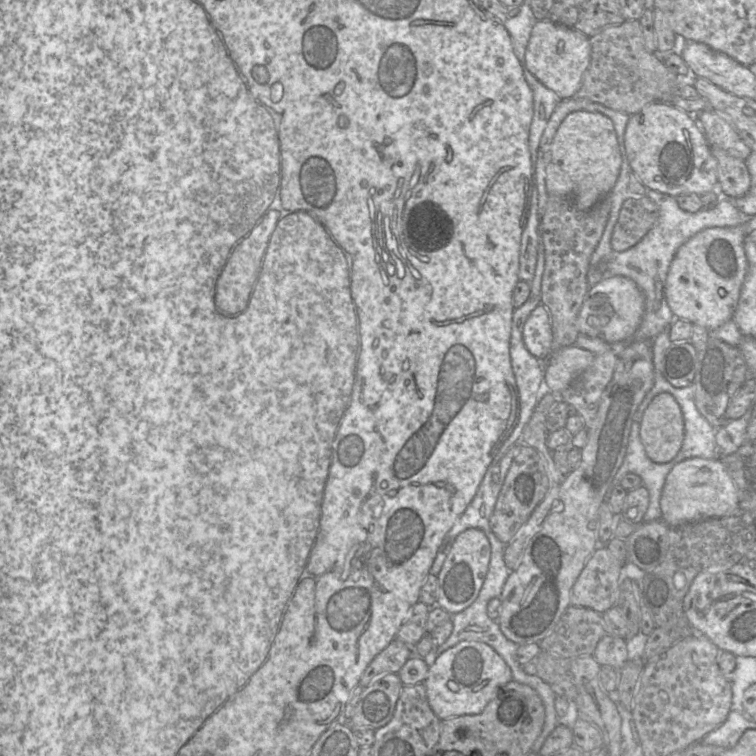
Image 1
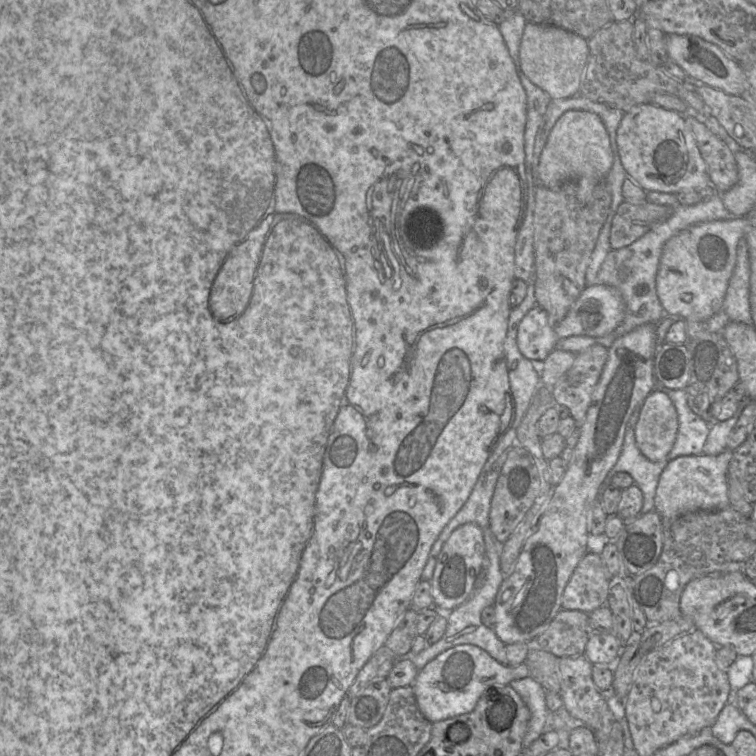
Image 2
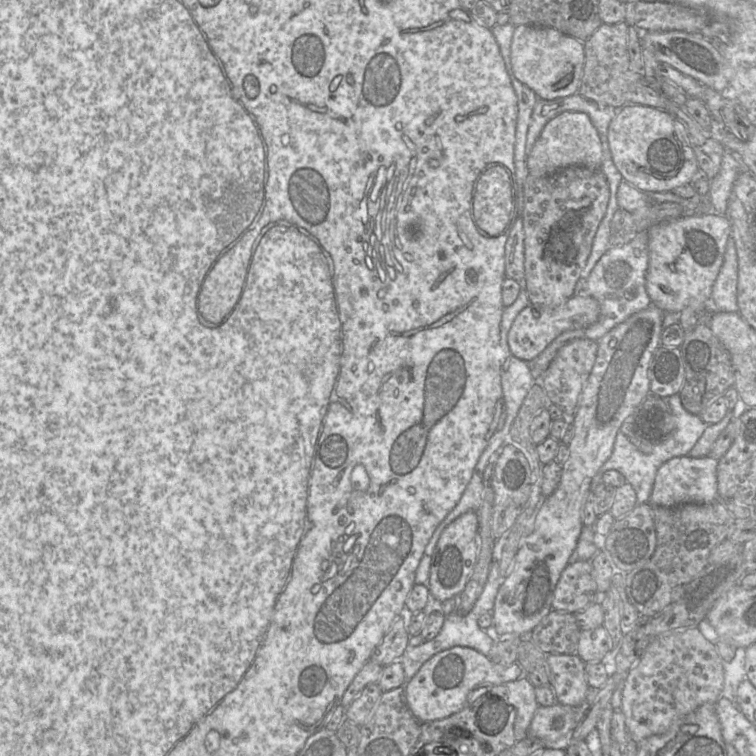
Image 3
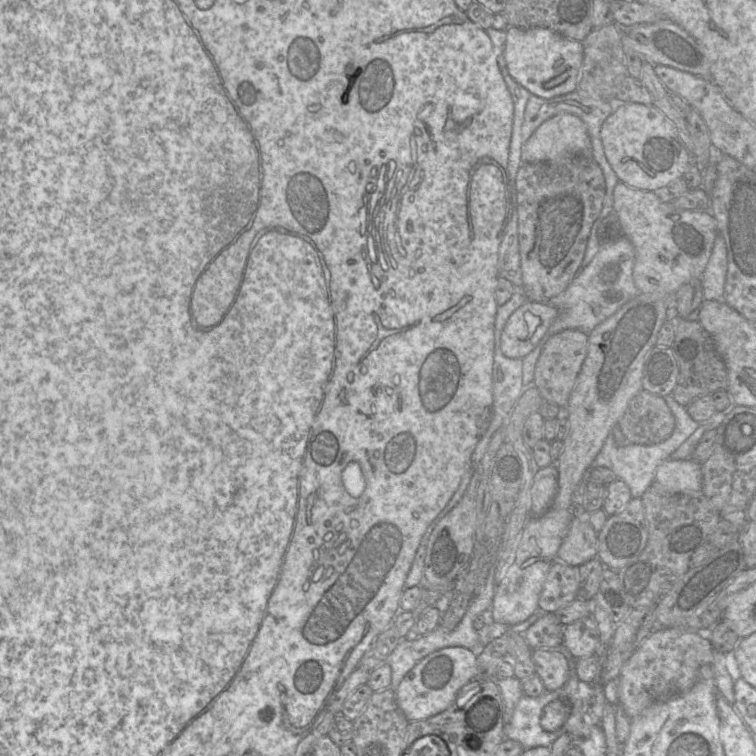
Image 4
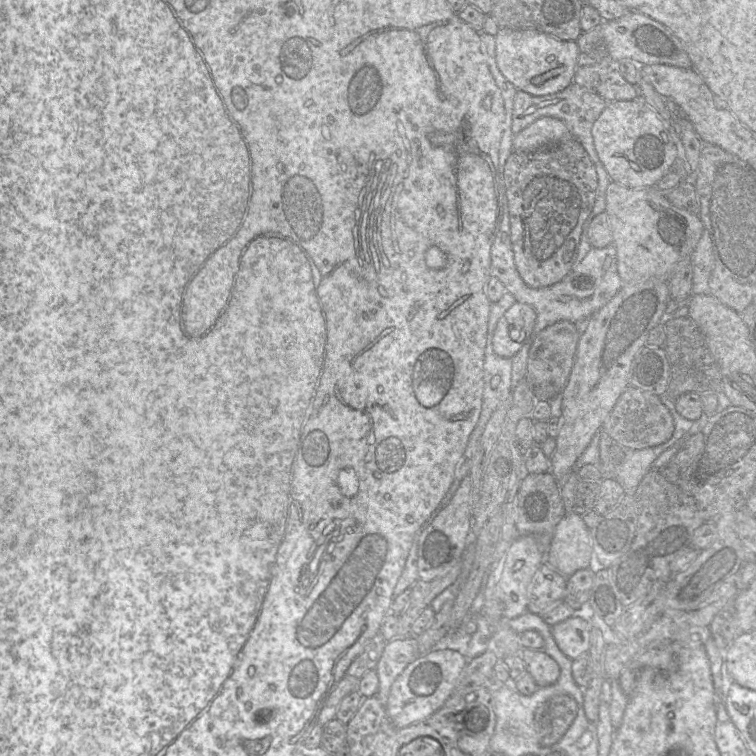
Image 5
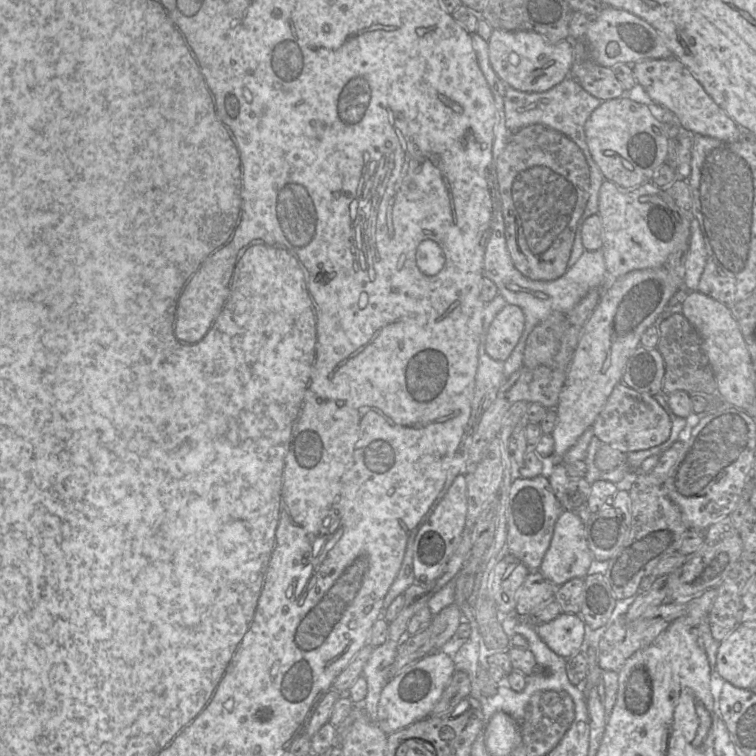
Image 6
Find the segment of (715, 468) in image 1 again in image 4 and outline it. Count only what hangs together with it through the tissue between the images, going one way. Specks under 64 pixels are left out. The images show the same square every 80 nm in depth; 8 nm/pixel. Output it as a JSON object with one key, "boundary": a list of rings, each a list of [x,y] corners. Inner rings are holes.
{"boundary":[[[668,459],[658,466],[654,480],[669,493],[702,493],[702,469],[692,459]]]}

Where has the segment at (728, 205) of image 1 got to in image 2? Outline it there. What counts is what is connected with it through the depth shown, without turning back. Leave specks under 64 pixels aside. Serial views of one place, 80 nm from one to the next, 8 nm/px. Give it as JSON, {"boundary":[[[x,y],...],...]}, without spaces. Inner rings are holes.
{"boundary":[[[646,191],[647,200],[659,205],[672,207],[673,214],[665,222],[655,226],[641,238],[617,250],[611,249],[603,261],[597,275],[597,283],[615,288],[620,294],[625,312],[621,323],[610,334],[603,337],[570,336],[560,339],[555,348],[559,350],[578,353],[595,344],[608,348],[616,338],[632,331],[643,324],[658,324],[666,315],[656,293],[656,275],[660,256],[665,243],[680,231],[703,222],[725,220],[733,215],[725,208],[720,192],[715,193],[708,201],[700,201],[695,205],[683,205],[673,193]]]}

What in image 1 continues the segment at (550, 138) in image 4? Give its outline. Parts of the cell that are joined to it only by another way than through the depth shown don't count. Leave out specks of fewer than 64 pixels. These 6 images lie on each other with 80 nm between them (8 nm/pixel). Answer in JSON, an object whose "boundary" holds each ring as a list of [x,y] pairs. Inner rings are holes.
{"boundary":[[[573,111],[561,122],[547,153],[546,189],[549,195],[569,197],[578,209],[589,210],[610,193],[621,163],[611,119],[599,112]]]}

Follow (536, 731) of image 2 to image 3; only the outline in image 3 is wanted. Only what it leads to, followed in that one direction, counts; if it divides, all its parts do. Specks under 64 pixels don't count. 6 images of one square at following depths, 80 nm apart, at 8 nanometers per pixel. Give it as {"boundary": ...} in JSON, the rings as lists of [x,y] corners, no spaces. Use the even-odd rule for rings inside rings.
{"boundary":[[[519,679],[504,684],[508,691],[508,699],[516,710],[514,737],[521,741],[528,737],[528,728],[539,707],[535,687],[527,679]]]}

